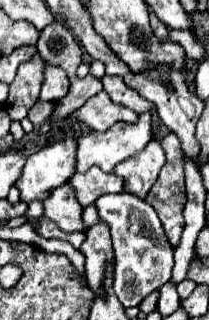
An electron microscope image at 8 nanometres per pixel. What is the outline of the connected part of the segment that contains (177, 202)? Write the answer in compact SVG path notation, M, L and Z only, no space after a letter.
M171 132L161 138L161 146L165 150L165 166L159 172L157 182L153 184L151 192L145 200L157 208L157 214L161 216L165 234L169 236L169 242L173 246L179 244L181 232L185 222L181 220L181 208L185 206L185 182L183 182L183 150Z

